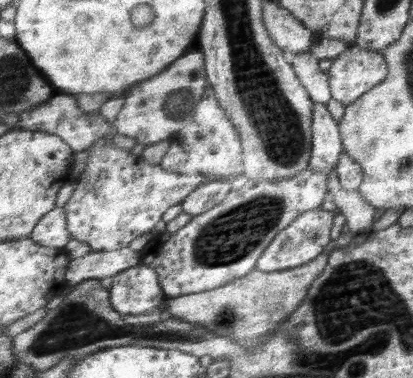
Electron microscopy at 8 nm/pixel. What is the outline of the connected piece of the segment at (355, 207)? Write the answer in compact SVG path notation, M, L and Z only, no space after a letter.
M337 172L327 175L328 194L333 204L344 214L345 224L353 236L370 231L376 218L376 207L369 204L357 190L344 190Z

